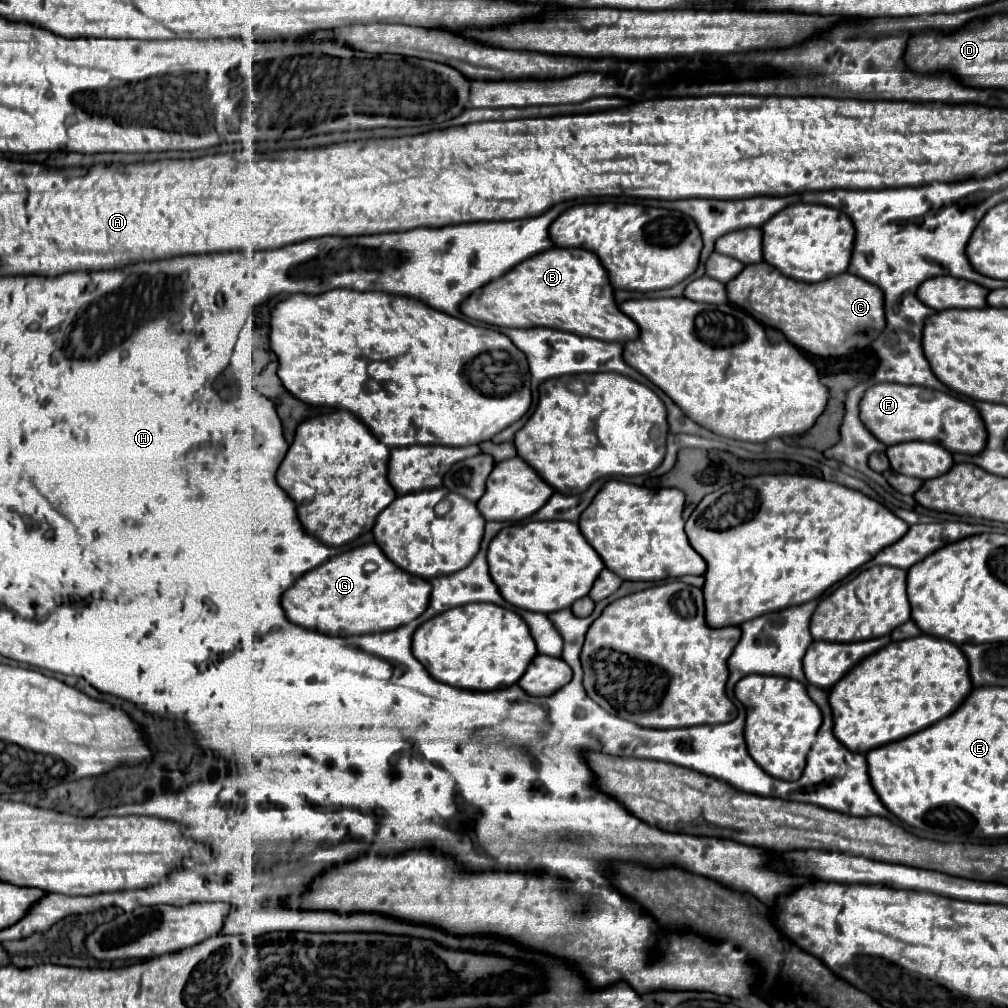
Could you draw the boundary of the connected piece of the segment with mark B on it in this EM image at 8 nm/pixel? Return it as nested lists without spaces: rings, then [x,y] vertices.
[[[553,247],[525,259],[503,277],[489,281],[481,289],[475,289],[461,303],[461,313],[469,319],[495,327],[551,327],[583,337],[619,335],[595,337],[617,343],[627,343],[639,337],[637,325],[619,311],[607,271],[603,271],[597,255],[583,249]]]

